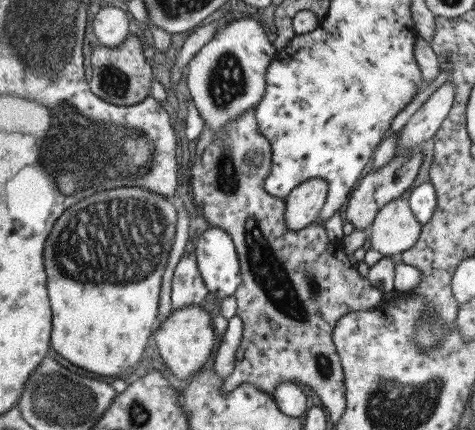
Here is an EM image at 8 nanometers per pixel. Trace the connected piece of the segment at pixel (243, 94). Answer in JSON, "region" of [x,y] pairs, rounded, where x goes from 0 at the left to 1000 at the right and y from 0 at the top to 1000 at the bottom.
{"region":[[[505,42],[461,65],[402,135],[387,172],[394,205],[440,302],[465,307],[512,260],[539,251],[558,223],[562,158],[581,119],[558,77],[558,60],[537,44]]]}

